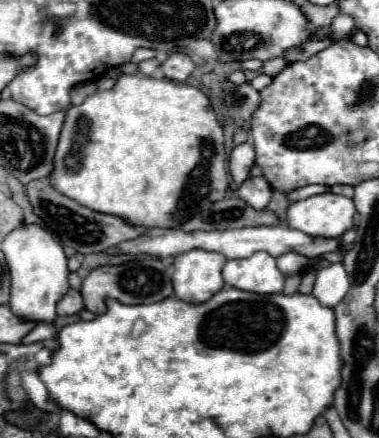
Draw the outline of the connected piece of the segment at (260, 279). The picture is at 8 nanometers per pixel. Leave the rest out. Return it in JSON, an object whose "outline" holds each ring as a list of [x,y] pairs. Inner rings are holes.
{"outline":[[[256,253],[246,259],[230,259],[224,265],[224,283],[252,293],[280,293],[284,275],[276,267],[276,259],[268,253]]]}

